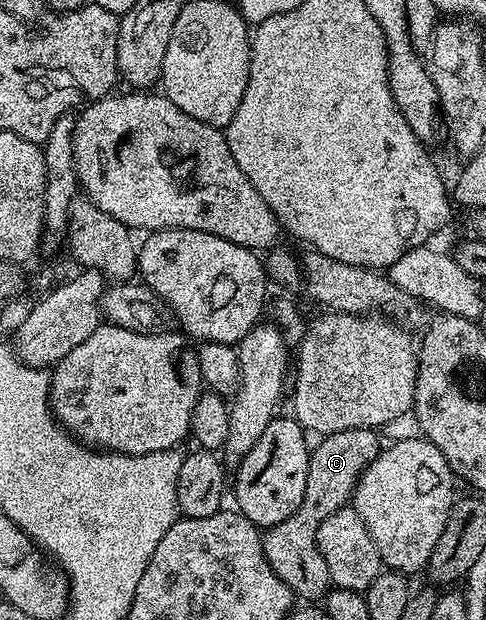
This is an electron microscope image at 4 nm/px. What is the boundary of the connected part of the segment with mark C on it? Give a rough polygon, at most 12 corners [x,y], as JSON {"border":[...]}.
{"border":[[375,429],[323,435],[306,496],[263,531],[274,576],[300,600],[332,586],[318,548],[326,516],[345,509],[380,455]]}

